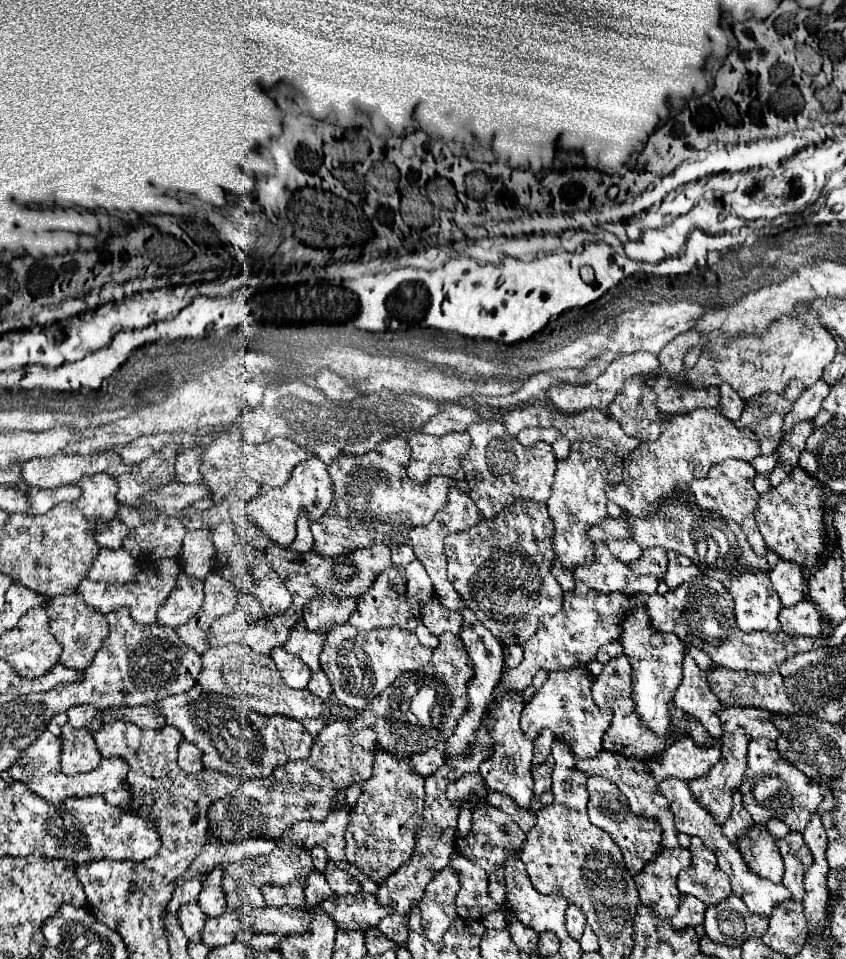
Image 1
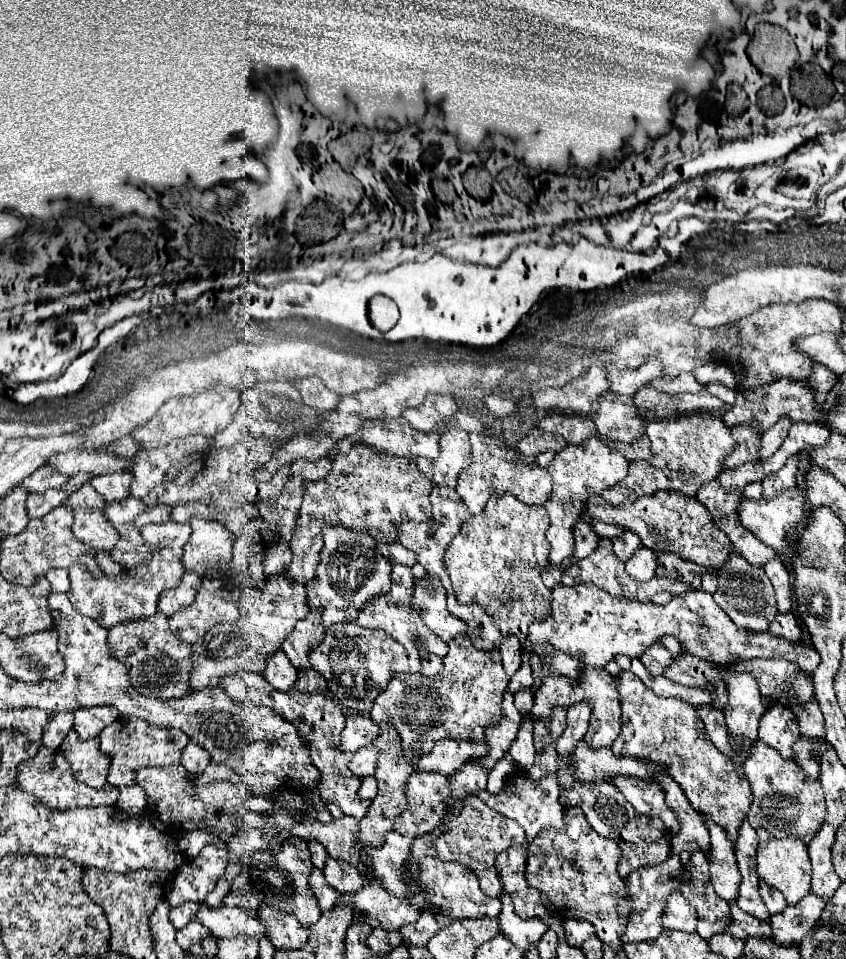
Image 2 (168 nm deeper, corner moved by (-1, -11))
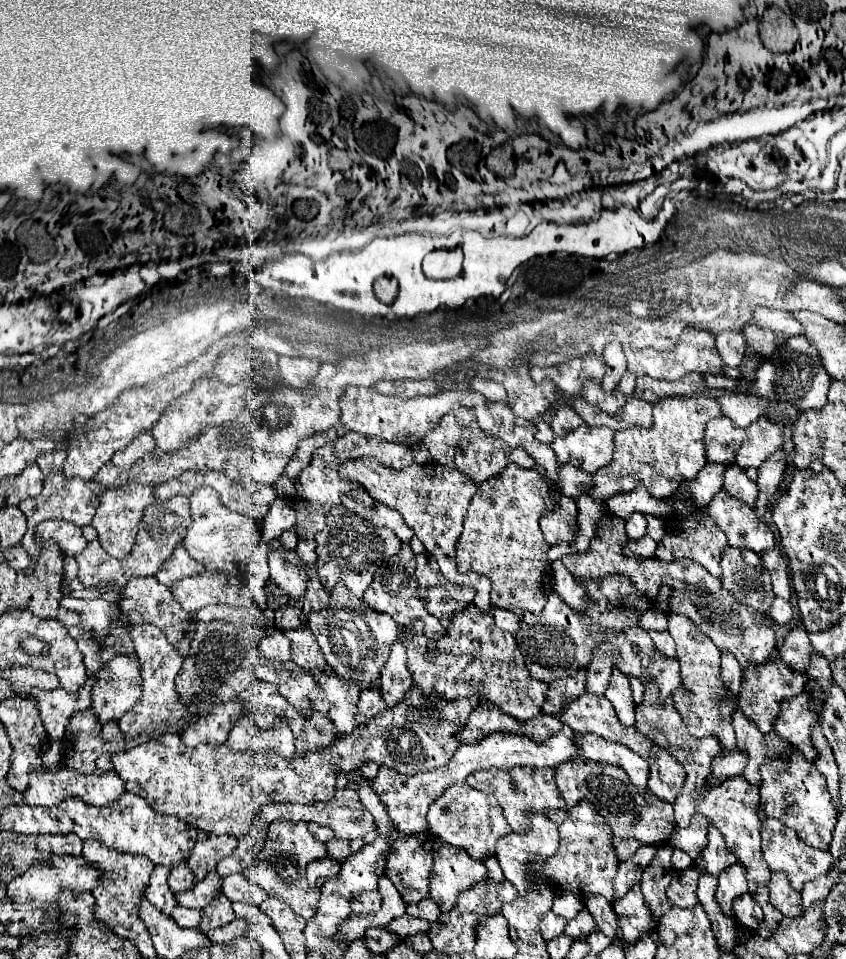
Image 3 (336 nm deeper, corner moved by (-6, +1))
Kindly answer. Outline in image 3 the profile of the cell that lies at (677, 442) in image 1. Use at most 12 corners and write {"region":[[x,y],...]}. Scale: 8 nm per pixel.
{"region":[[712,396],[662,398],[652,428],[614,432],[592,476],[608,500],[646,486],[666,500],[706,464]]}

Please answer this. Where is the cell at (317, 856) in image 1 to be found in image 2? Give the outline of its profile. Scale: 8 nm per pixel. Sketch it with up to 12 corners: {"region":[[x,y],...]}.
{"region":[[309,842],[315,868],[323,868],[327,852],[319,842]]}

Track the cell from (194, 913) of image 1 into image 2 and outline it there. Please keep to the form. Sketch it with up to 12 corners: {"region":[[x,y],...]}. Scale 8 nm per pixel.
{"region":[[185,902],[173,908],[169,918],[175,928],[195,920],[199,904]]}

